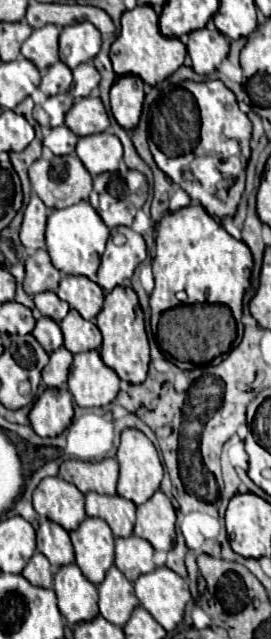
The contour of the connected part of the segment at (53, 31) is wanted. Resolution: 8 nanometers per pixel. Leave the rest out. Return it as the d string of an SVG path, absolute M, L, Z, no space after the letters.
M47 24L31 32L31 36L21 46L21 54L31 60L41 72L45 72L51 64L59 60L59 32L61 28L55 24Z

